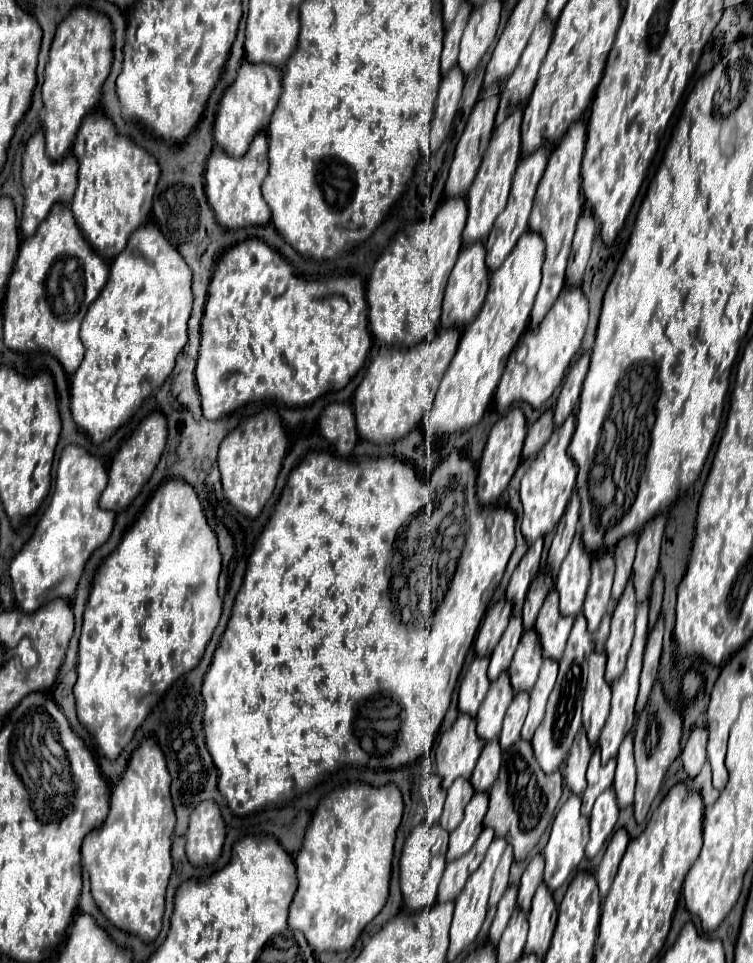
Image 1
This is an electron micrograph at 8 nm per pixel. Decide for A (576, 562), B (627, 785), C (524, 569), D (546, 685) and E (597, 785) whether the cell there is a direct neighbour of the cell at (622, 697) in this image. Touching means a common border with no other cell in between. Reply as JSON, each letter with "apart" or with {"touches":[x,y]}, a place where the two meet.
{"A":"apart","B":{"touches":[620,743]},"C":"apart","D":"apart","E":{"touches":[600,757]}}

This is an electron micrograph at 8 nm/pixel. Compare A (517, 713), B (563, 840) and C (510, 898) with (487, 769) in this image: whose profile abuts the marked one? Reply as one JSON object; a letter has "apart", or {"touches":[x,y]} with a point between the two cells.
{"A":{"touches":[499,744]},"B":"apart","C":"apart"}

